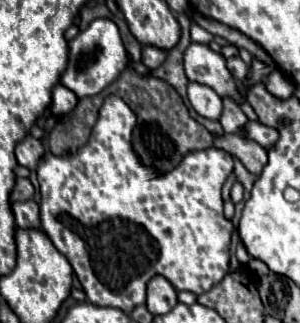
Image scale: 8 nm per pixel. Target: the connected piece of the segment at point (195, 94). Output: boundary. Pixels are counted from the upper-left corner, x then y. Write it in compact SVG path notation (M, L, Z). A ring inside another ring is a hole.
M189 83L187 97L189 97L191 107L193 107L201 117L213 119L213 121L217 121L217 119L221 117L221 109L223 109L221 97L219 97L213 89L209 89L207 85Z

